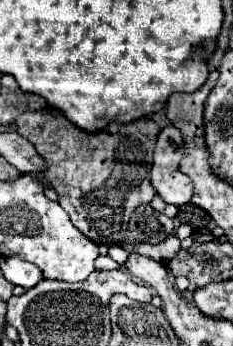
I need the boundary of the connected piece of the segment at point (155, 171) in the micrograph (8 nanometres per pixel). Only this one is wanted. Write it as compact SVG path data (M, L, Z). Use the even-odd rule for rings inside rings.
M167 125L161 129L151 169L151 183L157 195L163 197L165 203L185 205L193 197L193 183L179 171L179 161L183 159L183 135L175 125Z

